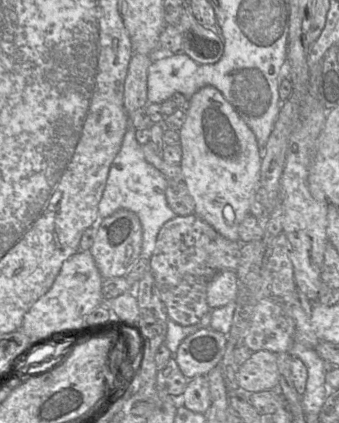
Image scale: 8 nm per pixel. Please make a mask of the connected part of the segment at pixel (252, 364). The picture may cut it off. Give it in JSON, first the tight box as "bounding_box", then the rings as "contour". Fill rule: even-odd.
{"bounding_box":[237,351,278,394],"contour":[[[270,351],[253,352],[250,358],[239,366],[237,384],[249,394],[278,390],[277,354]]]}

